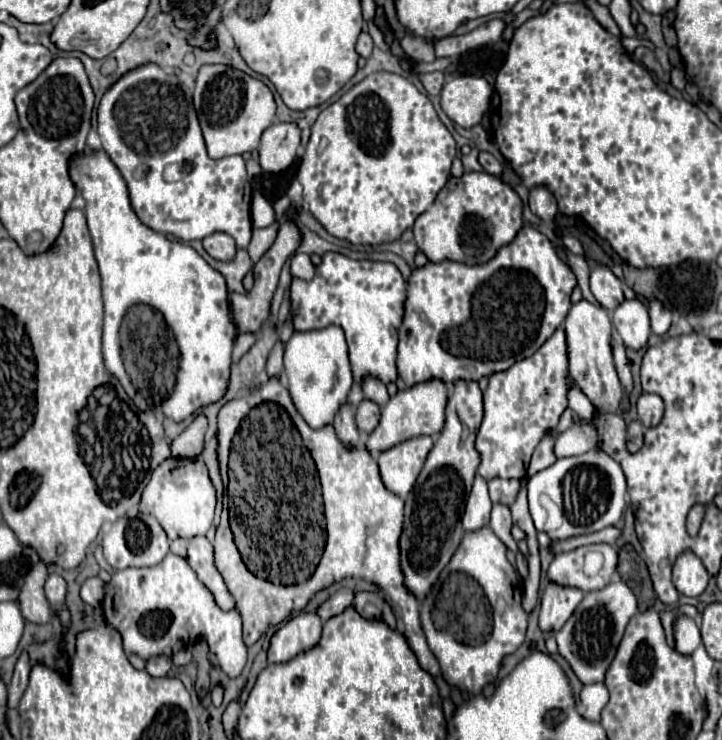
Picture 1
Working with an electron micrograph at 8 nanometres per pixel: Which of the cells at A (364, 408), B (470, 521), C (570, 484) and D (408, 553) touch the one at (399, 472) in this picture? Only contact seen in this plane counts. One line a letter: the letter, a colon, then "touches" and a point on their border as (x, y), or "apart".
A: apart
B: apart
C: apart
D: touches (421, 467)

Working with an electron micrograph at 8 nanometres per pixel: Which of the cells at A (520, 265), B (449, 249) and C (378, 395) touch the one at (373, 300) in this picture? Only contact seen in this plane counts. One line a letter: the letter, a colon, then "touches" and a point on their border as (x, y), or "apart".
A: touches (399, 329)
B: apart
C: touches (373, 376)

